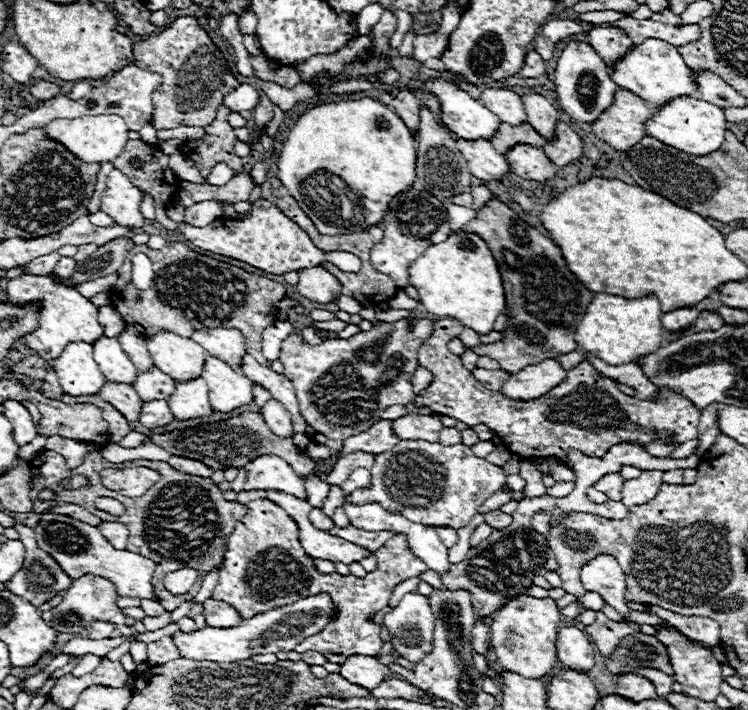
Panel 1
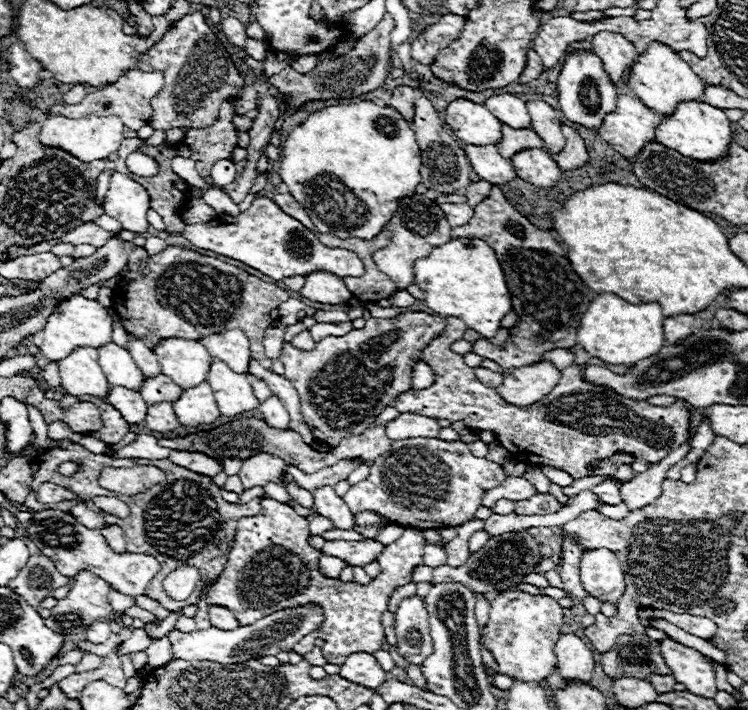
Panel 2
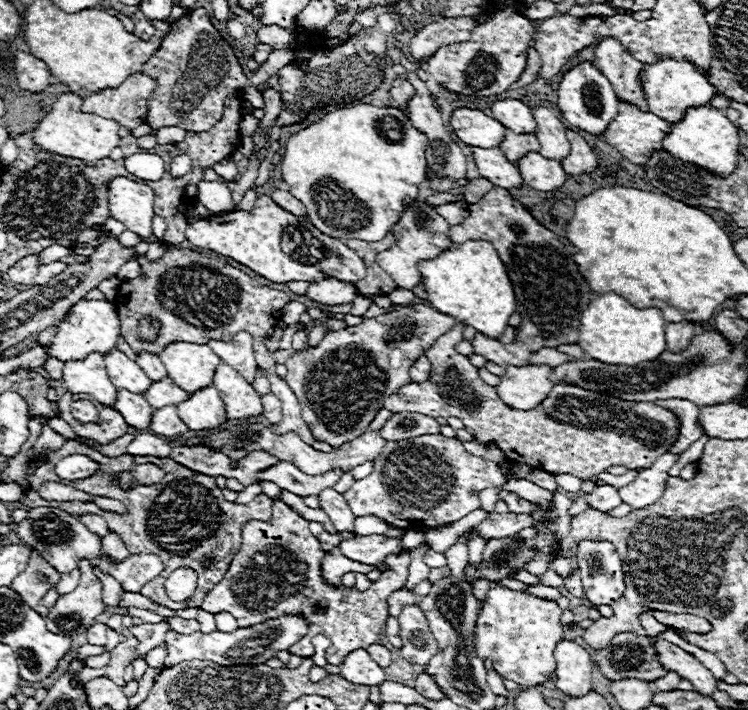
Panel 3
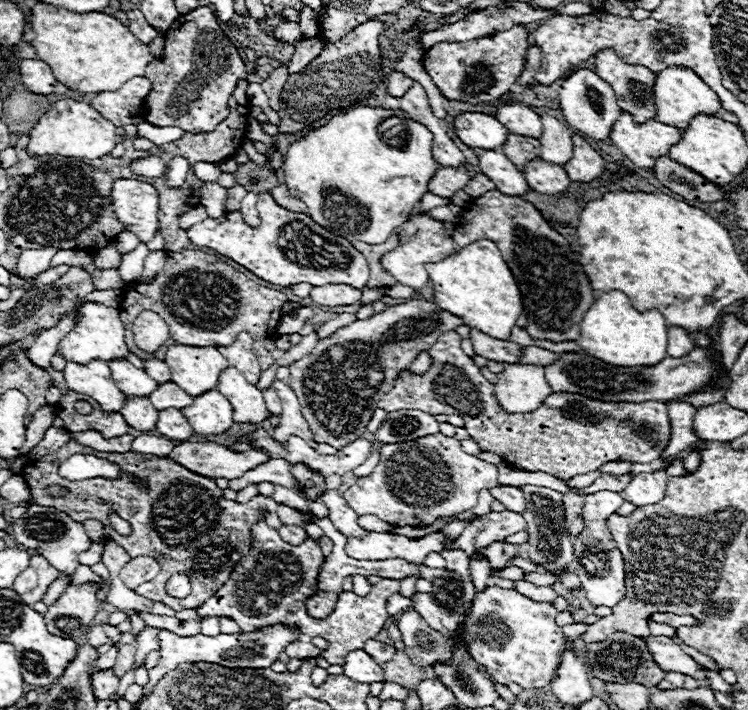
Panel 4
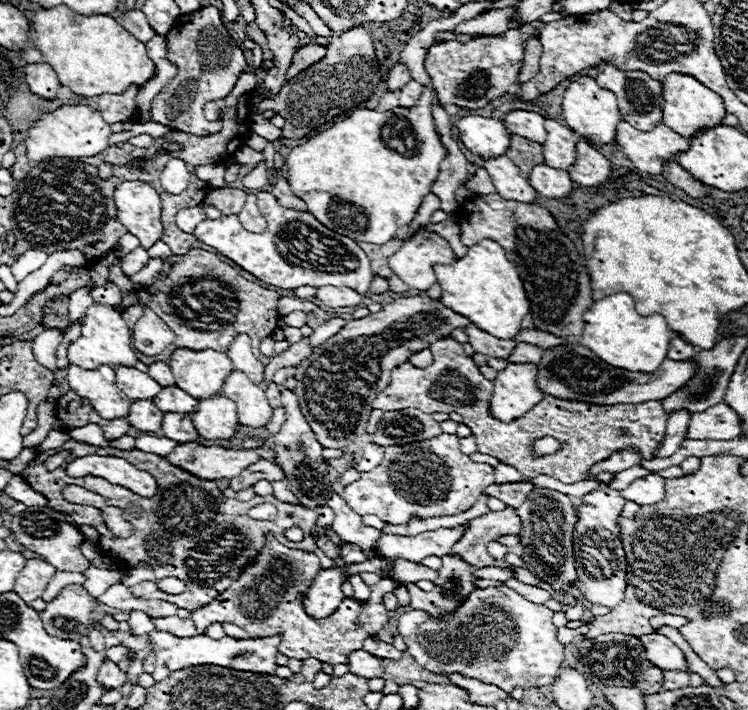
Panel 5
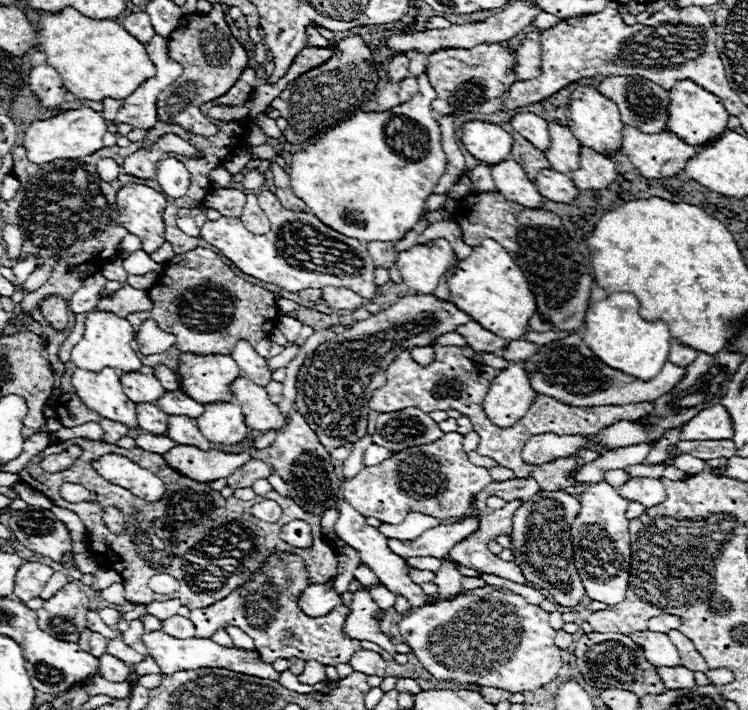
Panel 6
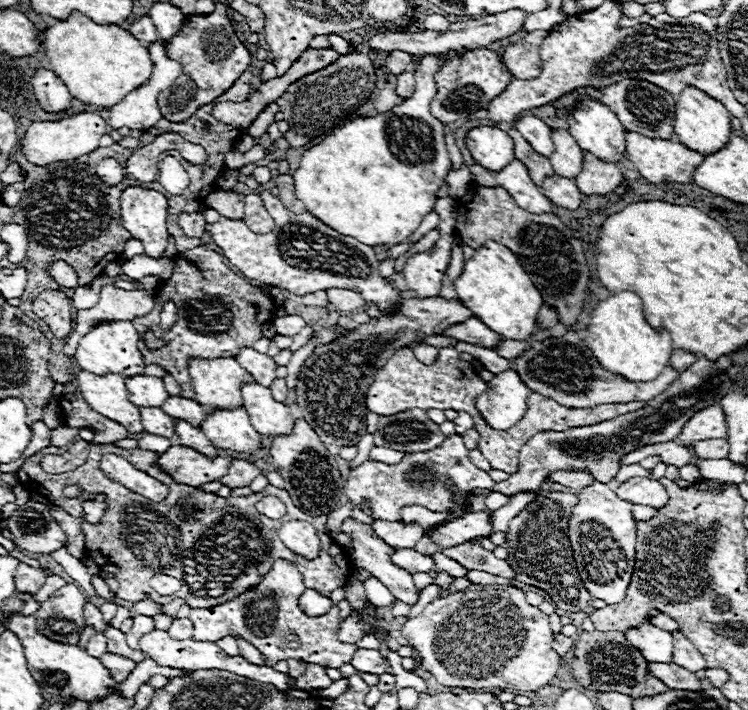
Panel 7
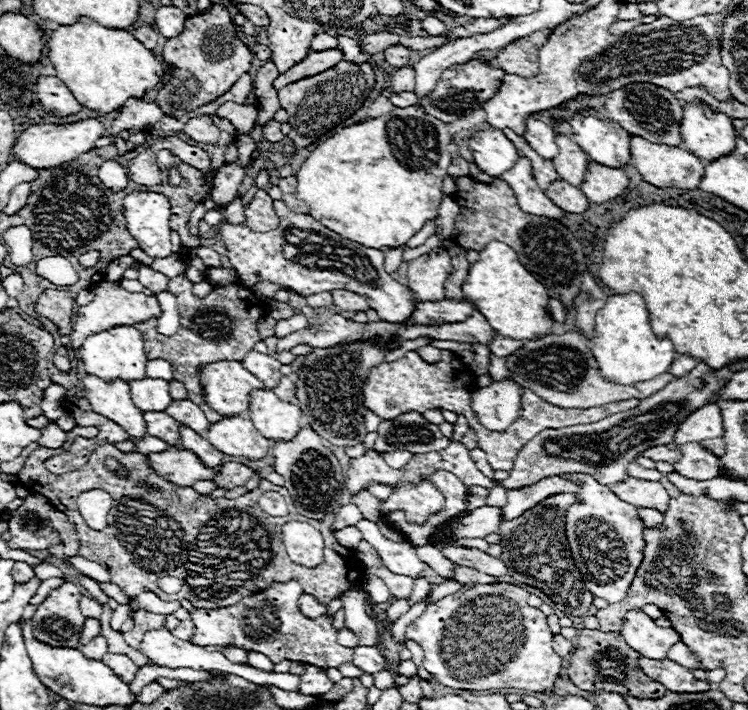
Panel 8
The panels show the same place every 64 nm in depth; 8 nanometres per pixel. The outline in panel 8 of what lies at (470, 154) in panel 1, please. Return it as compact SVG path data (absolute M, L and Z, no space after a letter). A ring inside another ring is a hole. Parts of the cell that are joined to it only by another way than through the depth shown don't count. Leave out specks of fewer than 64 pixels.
M519 158L510 170L506 170L506 174L500 174L498 178L504 180L514 190L518 206L528 214L538 214L538 216L548 216L558 220L562 218L564 212L534 182L528 158Z

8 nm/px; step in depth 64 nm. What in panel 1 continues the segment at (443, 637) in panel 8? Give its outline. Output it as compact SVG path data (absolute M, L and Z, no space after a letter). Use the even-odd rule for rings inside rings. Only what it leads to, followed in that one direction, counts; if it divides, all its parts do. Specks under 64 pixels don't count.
M418 592L406 594L382 622L392 634L392 648L408 662L420 662L432 651L434 614L428 596ZM518 596L510 600L490 625L490 643L494 646L499 663L507 670L514 670L528 678L542 678L556 664L556 636L560 612L552 598Z

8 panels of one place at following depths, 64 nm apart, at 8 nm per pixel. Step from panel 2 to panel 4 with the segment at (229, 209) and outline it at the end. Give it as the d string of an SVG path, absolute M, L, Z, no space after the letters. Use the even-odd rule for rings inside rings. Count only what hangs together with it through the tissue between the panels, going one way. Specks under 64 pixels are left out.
M181 156L173 158L166 168L166 174L164 174L168 186L178 188L180 184L184 184L188 170L190 170L190 162ZM206 182L202 186L202 190L200 190L200 204L206 208L208 216L218 218L218 216L222 216L226 212L226 208L224 208L226 196L228 196L228 190L226 188L222 188L216 182L212 182L212 184Z

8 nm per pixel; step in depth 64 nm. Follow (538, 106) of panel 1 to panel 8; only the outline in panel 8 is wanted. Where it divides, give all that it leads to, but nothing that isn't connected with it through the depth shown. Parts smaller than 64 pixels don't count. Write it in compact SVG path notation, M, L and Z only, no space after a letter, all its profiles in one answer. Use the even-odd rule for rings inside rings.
M556 134L556 144L558 144L558 156L552 160L552 164L558 176L566 182L574 182L574 186L580 186L588 166L588 154L564 134Z

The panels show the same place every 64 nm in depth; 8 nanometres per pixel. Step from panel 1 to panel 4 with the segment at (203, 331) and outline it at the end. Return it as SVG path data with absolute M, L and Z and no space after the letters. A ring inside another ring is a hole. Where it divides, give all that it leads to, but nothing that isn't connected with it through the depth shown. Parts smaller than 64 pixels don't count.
M240 332L232 346L216 346L216 350L230 362L230 366L242 370L248 382L258 382L262 368L252 352L252 336L248 332Z

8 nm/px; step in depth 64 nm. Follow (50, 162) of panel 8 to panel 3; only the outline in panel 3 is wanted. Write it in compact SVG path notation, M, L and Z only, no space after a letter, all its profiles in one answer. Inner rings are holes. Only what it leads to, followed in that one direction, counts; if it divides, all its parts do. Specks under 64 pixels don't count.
M70 92L58 98L54 108L38 122L34 130L34 144L38 146L38 150L52 150L62 156L74 156L86 162L110 156L112 148L116 148L120 142L120 136L118 136L120 124L116 120L100 118L96 114L84 114L80 112L80 106L82 106L80 94Z

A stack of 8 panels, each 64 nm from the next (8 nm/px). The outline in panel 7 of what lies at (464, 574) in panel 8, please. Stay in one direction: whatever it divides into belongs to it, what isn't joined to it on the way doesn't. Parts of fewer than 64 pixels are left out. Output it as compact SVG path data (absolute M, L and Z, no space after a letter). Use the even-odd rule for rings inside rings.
M468 572L466 578L470 578L474 584L506 584L506 586L514 586L510 580L486 574L486 572Z

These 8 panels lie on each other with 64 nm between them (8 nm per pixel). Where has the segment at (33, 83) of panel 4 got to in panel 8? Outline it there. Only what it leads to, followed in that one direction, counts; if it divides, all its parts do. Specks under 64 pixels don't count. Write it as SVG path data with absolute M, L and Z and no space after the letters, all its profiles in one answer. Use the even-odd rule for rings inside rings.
M38 76L36 92L38 92L40 104L48 114L70 116L80 110L80 104L76 102L76 98L70 94L64 82L56 76Z

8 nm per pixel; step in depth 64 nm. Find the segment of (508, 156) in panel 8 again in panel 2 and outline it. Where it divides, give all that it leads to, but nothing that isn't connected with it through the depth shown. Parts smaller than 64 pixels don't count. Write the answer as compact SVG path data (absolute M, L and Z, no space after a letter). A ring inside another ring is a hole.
M456 98L446 108L446 124L466 144L496 144L500 140L498 118L482 104Z

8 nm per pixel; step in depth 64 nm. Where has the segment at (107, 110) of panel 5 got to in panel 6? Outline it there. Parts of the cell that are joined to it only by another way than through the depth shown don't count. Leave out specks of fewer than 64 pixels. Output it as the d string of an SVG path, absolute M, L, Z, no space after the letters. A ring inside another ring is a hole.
M104 98L102 100L102 106L104 106L104 118L108 120L108 122L112 122L114 118L116 118L116 114L118 114L118 110L120 110L120 106L124 106L124 98L122 100L114 100L114 98Z

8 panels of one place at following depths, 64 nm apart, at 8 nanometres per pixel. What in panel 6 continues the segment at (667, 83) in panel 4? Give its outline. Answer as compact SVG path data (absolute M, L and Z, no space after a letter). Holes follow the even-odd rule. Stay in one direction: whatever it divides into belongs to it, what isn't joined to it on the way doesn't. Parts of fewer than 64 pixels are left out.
M680 80L668 92L668 96L670 96L670 104L668 104L666 124L668 124L668 130L674 130L674 134L678 134L678 138L686 138L686 142L690 142L692 146L700 146L702 142L706 142L706 138L714 138L714 134L722 134L722 130L726 130L728 112L722 100L710 94L708 90L704 90L702 86L698 86L696 82Z

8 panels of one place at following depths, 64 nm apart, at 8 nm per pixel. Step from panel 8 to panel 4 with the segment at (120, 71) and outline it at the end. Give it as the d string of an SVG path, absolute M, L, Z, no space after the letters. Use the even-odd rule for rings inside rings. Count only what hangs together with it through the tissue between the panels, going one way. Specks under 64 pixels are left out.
M36 2L30 12L28 24L34 32L30 44L36 50L38 60L46 62L52 68L54 78L70 90L82 94L118 90L126 80L134 78L134 74L144 76L146 64L154 58L148 44L140 42L124 24L104 12L76 14L44 2Z

